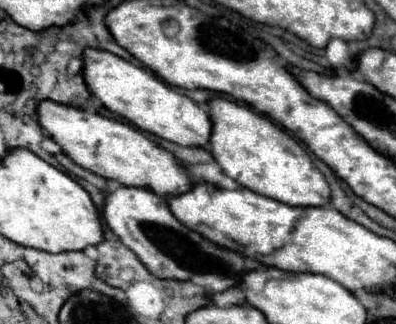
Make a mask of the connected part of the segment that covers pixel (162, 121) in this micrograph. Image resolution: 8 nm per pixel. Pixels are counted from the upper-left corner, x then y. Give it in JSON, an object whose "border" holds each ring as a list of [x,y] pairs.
{"border":[[[87,47],[83,51],[83,79],[87,89],[115,115],[131,121],[143,131],[185,147],[209,143],[209,112],[207,105],[197,105],[189,97],[173,91],[153,73],[101,49]]]}

